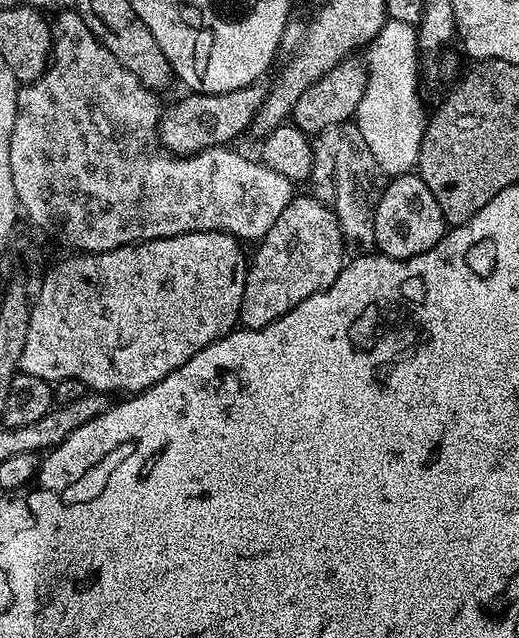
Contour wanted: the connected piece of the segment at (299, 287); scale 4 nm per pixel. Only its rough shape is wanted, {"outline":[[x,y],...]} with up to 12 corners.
{"outline":[[292,198],[250,261],[239,322],[270,325],[334,285],[339,218]]}

